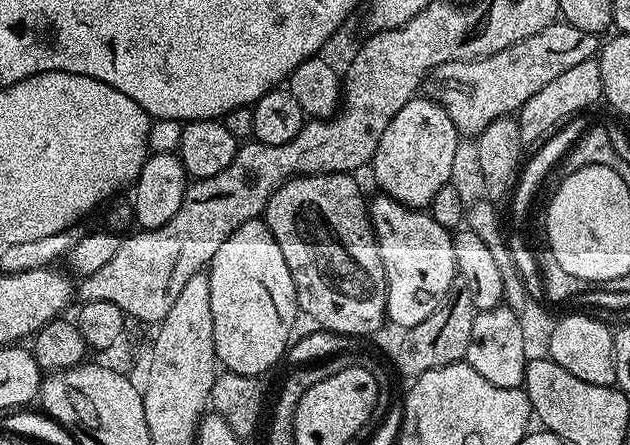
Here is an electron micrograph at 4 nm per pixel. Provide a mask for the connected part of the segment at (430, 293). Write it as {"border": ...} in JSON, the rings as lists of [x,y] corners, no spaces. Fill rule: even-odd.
{"border":[[[376,193],[373,199],[371,196],[368,213],[372,217],[372,229],[376,232],[376,242],[380,245],[380,256],[388,278],[387,322],[397,323],[400,329],[418,325],[426,321],[426,317],[430,317],[430,313],[434,313],[434,309],[438,309],[440,304],[448,298],[449,291],[458,279],[454,245],[449,228],[438,225],[438,221],[434,221],[432,216],[423,210],[407,207],[406,204],[391,199],[383,193]]]}

